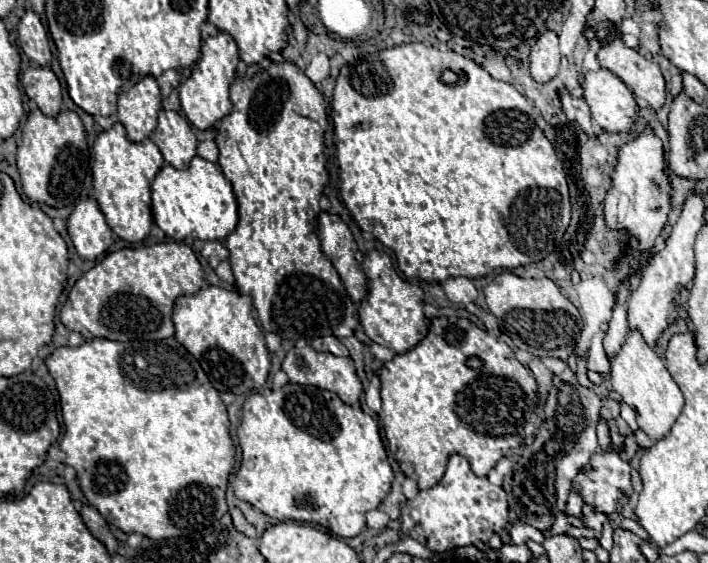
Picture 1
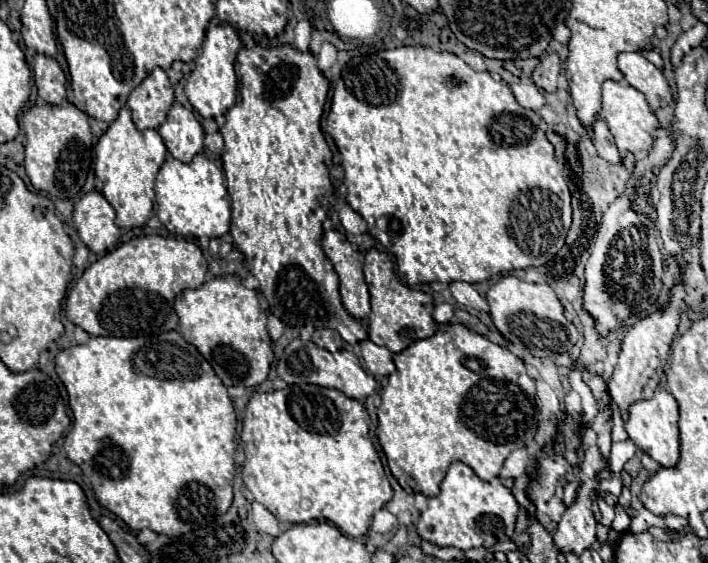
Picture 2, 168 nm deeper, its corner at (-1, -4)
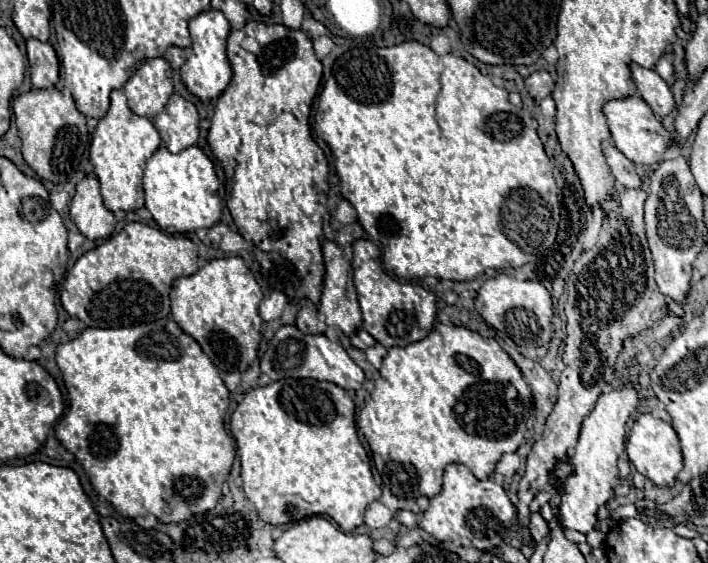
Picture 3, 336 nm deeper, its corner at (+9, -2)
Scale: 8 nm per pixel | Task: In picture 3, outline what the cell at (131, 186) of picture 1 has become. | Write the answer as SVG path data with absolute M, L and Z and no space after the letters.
M123 90L111 92L109 112L99 120L91 138L91 162L101 182L101 196L111 212L129 212L141 208L143 202L143 170L153 152L161 146L161 136L147 116L137 116L127 106Z

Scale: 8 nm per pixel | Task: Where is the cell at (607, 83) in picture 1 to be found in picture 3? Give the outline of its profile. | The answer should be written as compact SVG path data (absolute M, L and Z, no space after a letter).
M631 96L631 98L623 98L623 100L611 100L609 104L605 104L603 112L607 116L609 130L611 130L611 136L615 140L615 148L621 150L635 164L647 164L647 166L657 164L663 160L665 152L673 146L671 134L663 128L661 120L657 120L653 110L639 96Z

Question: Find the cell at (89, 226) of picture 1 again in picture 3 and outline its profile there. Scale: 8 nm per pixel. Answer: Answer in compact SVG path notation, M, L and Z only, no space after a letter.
M87 174L77 184L77 192L71 200L71 218L77 228L91 240L103 240L113 234L117 220L103 204L99 180L95 174Z

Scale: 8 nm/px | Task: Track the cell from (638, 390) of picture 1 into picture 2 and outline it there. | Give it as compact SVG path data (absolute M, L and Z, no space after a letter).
M657 388L653 398L649 400L637 400L629 406L629 418L625 422L625 430L629 434L629 438L643 450L647 452L655 462L659 462L661 466L675 466L675 462L679 460L679 428L677 428L677 420L679 420L679 404L673 398L673 394L665 388Z

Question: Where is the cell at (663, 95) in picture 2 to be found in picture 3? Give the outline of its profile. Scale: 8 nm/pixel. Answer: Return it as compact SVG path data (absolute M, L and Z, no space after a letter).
M633 66L633 78L637 84L637 92L641 94L641 98L651 106L651 110L657 116L665 118L667 114L671 114L675 110L675 100L673 100L671 88L655 70Z

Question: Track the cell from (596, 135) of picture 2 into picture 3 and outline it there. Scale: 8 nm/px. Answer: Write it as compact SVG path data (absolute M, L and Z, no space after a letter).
M605 142L603 144L603 152L607 156L607 162L611 166L611 172L615 176L615 180L625 186L625 188L641 188L643 182L641 182L641 176L637 174L635 170L635 164L631 160L627 160L613 144Z

